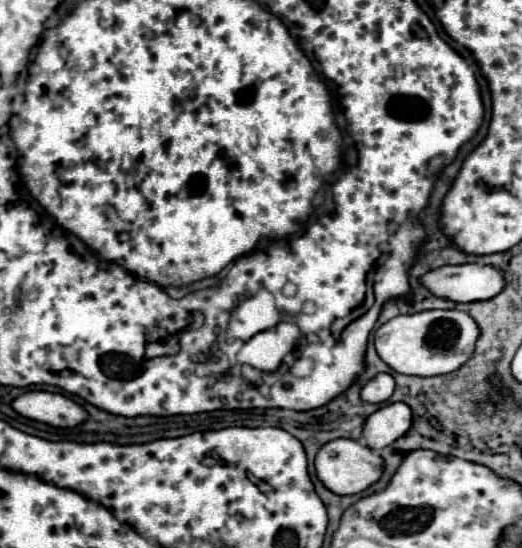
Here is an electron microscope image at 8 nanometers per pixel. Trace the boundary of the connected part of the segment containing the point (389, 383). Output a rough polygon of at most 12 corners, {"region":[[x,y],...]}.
{"region":[[378,374],[362,388],[364,402],[386,402],[396,382],[390,374]]}

